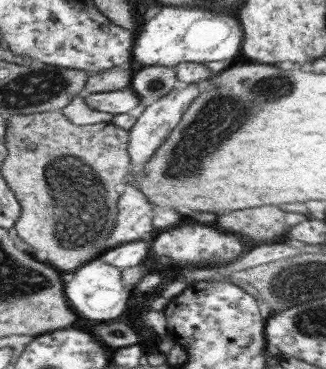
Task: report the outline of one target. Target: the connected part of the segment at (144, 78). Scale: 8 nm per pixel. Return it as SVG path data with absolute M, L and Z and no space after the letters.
M141 66L132 75L129 87L138 95L142 103L153 102L175 87L177 78L174 68L167 66Z

